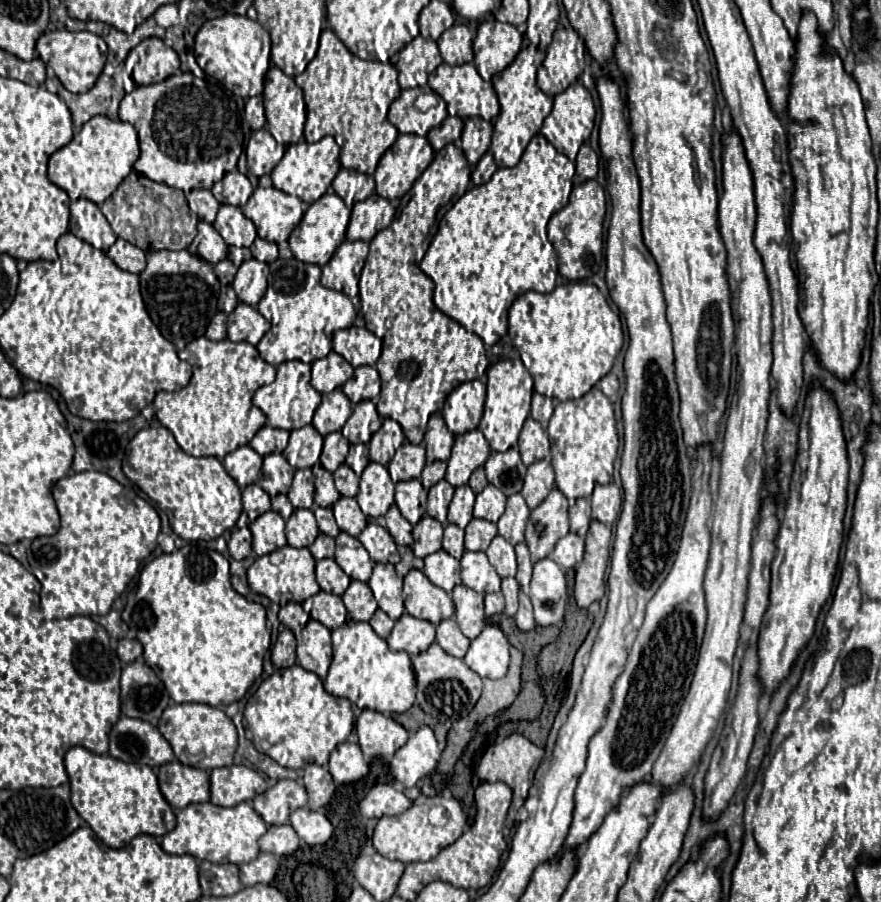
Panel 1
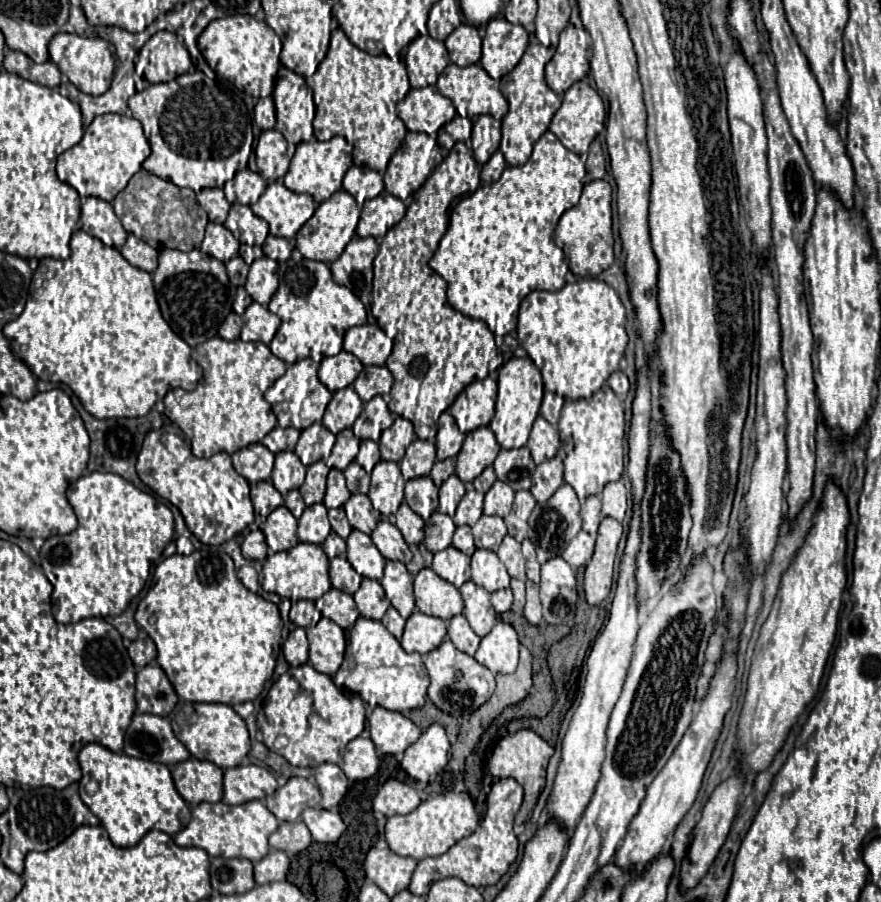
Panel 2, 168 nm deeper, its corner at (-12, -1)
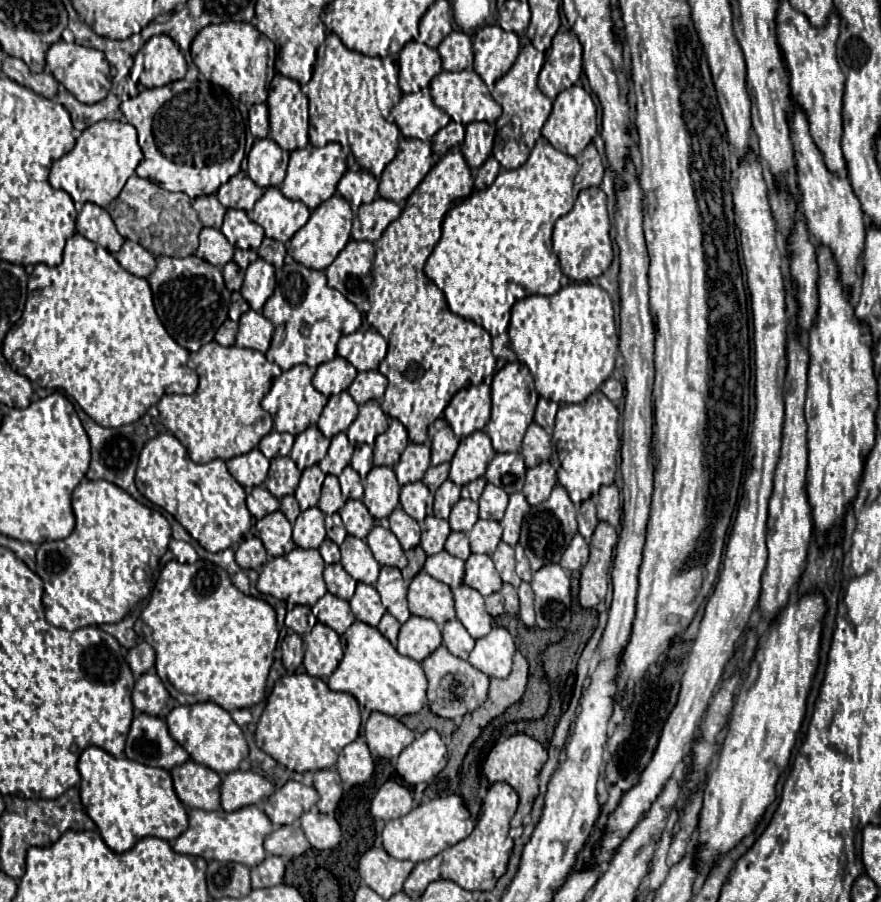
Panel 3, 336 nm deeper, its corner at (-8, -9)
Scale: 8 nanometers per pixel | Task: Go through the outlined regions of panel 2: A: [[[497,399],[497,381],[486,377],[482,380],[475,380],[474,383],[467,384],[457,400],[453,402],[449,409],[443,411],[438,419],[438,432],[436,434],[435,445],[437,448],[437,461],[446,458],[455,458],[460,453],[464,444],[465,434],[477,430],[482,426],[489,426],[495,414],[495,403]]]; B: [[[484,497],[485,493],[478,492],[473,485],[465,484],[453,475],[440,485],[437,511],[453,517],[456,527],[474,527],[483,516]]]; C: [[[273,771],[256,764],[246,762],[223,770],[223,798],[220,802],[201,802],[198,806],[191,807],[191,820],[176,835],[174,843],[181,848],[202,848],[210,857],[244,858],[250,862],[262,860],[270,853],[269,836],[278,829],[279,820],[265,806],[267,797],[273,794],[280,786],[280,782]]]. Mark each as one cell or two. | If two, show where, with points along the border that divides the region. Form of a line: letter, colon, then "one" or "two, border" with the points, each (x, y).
A: two, border (449, 409), (455, 424), (464, 434)
B: two, border (466, 484), (464, 487), (465, 492), (455, 507), (453, 517)
C: two, border (220, 801), (230, 805), (252, 799), (259, 799), (264, 802)

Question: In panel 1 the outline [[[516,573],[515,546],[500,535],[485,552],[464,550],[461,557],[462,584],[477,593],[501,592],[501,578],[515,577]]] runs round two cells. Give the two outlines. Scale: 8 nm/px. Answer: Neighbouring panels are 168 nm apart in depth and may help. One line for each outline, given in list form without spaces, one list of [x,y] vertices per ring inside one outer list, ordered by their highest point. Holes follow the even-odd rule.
[[[496,535],[486,549],[485,555],[500,578],[515,577],[517,573],[515,546],[504,537]]]
[[[464,550],[460,577],[463,585],[477,593],[501,592],[501,578],[494,567],[491,567],[490,560],[483,551]]]

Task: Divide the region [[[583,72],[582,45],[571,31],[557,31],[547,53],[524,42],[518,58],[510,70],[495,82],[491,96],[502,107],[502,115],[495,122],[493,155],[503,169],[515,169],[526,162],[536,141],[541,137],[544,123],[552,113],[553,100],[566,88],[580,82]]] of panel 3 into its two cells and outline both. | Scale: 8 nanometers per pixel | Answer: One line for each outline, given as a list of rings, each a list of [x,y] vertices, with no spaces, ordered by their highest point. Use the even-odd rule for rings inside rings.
[[[557,31],[538,75],[538,89],[554,100],[562,90],[580,82],[582,45],[571,31]]]
[[[524,42],[518,58],[510,70],[495,82],[491,96],[502,107],[502,115],[495,122],[493,155],[503,169],[515,169],[526,162],[536,141],[541,137],[544,123],[552,113],[553,101],[538,89],[538,75],[544,66],[546,53],[540,52],[534,45]]]

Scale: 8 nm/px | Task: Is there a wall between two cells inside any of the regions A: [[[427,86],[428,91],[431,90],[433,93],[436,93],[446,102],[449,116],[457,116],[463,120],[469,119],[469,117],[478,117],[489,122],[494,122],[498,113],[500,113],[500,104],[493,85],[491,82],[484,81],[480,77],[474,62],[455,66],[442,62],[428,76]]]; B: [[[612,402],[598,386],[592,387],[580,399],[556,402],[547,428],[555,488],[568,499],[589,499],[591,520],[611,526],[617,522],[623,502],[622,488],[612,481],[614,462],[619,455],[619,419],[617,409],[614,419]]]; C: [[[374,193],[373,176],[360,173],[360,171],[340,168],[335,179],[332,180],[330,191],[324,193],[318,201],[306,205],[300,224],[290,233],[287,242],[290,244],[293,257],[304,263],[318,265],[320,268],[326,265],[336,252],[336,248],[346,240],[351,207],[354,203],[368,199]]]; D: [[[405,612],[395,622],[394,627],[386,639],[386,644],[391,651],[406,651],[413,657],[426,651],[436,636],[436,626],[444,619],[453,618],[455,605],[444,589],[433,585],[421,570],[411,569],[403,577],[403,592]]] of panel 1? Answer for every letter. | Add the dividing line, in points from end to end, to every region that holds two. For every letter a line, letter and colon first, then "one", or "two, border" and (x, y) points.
A: one
B: two, border (612, 481), (597, 484), (592, 489), (589, 498)
C: two, border (330, 191), (332, 190), (337, 194), (350, 208)
D: two, border (405, 612), (409, 612), (417, 618), (429, 620), (435, 626)

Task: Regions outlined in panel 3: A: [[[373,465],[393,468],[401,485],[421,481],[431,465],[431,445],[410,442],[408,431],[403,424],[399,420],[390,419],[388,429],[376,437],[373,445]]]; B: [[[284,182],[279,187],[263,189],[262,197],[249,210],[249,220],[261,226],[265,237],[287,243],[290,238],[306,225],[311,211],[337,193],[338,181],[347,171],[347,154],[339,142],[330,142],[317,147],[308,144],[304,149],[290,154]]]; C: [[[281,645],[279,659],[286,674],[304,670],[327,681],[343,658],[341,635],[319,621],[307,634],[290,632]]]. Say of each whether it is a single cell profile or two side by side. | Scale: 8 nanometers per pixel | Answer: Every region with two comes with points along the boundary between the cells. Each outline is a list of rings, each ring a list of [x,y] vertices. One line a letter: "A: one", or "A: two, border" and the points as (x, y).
A: two, border (409, 441), (400, 454), (393, 467)
B: two, border (280, 188), (287, 197), (299, 200), (310, 211)
C: two, border (303, 635), (304, 653), (302, 669)

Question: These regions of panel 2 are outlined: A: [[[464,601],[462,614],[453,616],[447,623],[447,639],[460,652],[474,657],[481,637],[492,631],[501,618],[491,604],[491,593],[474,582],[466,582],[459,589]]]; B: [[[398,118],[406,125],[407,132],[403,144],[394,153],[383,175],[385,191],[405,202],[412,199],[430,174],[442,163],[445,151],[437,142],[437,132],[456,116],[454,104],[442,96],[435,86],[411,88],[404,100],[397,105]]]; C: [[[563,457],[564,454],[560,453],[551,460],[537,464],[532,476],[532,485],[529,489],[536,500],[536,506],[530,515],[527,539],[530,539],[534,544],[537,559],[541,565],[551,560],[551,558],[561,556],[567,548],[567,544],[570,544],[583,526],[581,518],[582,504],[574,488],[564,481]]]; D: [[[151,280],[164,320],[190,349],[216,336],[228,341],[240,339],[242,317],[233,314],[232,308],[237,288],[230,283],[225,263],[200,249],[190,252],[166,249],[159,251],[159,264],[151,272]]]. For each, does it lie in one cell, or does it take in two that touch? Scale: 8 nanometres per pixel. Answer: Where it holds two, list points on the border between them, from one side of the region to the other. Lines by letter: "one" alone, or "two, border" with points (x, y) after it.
A: two, border (461, 614), (471, 629), (480, 637)
B: two, border (409, 132), (424, 132), (435, 138)
C: two, border (564, 482), (544, 502), (536, 503)
D: two, border (232, 314), (229, 314), (219, 325), (217, 329), (219, 335)

